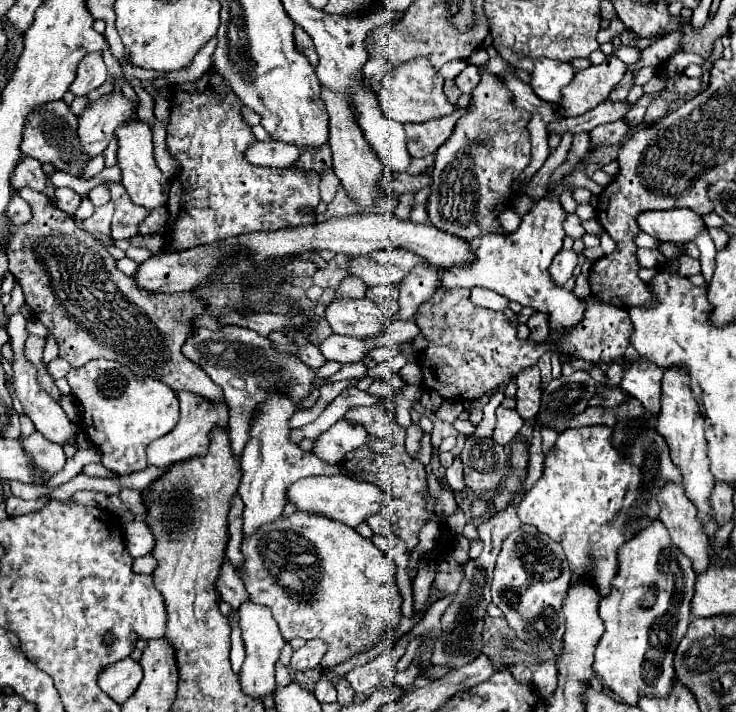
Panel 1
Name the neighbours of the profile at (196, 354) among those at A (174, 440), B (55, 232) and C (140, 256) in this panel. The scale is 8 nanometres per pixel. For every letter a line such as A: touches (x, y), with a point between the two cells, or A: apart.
A: touches (228, 412)
B: touches (200, 367)
C: apart

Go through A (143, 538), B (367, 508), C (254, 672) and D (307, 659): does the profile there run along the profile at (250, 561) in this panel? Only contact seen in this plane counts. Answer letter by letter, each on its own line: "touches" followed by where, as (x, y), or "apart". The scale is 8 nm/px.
A: apart
B: touches (327, 516)
C: touches (272, 617)
D: touches (325, 642)

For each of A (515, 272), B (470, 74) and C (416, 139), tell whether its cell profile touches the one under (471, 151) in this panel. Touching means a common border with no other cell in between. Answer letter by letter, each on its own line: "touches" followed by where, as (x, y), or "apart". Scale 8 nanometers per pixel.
A: touches (488, 234)
B: touches (478, 84)
C: touches (451, 133)

